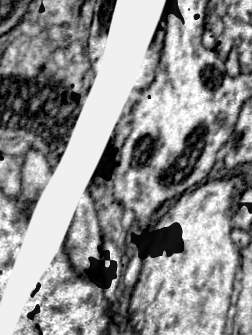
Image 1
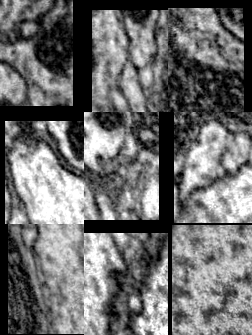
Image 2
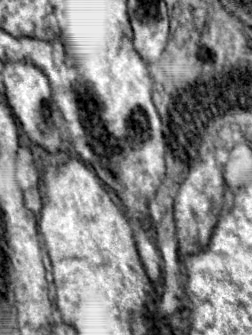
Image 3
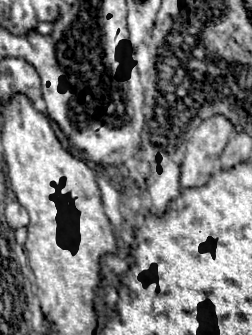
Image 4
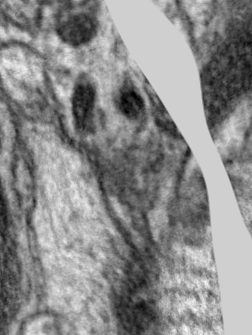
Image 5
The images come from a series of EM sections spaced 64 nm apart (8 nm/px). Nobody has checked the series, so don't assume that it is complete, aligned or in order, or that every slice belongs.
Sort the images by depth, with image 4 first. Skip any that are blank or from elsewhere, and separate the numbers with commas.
4, 2, 5, 1, 3

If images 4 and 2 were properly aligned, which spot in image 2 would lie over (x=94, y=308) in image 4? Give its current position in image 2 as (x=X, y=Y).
(x=100, y=320)

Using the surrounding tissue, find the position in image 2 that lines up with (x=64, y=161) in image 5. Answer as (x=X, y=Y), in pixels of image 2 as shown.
(x=66, y=194)

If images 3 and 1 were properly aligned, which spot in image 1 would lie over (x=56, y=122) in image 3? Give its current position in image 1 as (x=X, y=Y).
(x=224, y=154)

